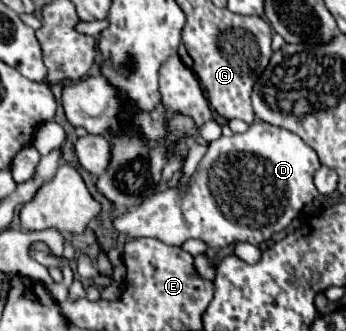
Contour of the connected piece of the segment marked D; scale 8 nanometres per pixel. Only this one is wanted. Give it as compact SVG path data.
M255 120L243 134L233 134L229 138L221 136L209 142L209 150L185 186L175 186L153 194L141 206L117 216L113 220L113 228L129 238L151 236L165 242L167 246L181 246L189 238L199 238L211 248L223 248L237 242L249 242L257 246L269 240L275 232L287 228L291 220L303 210L303 206L319 196L313 184L313 174L319 166L317 152L297 134Z

